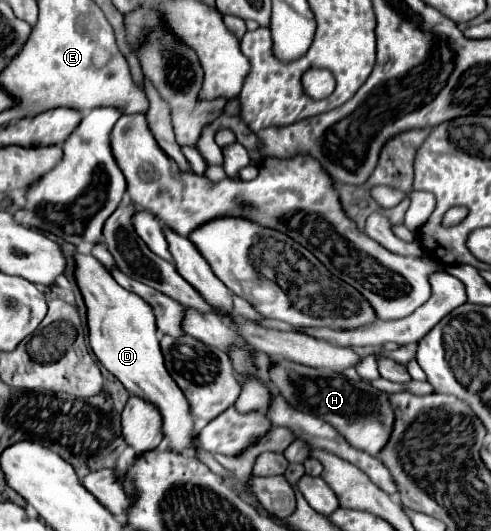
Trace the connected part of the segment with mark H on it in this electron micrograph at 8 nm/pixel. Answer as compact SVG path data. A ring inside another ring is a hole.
M274 358L270 364L268 376L282 394L282 398L300 412L314 414L328 422L340 436L344 436L354 448L364 450L372 456L378 456L386 438L390 438L390 430L394 424L394 414L388 402L388 396L374 386L366 386L364 382L348 380L344 374L330 374L328 370L314 370L284 358Z

